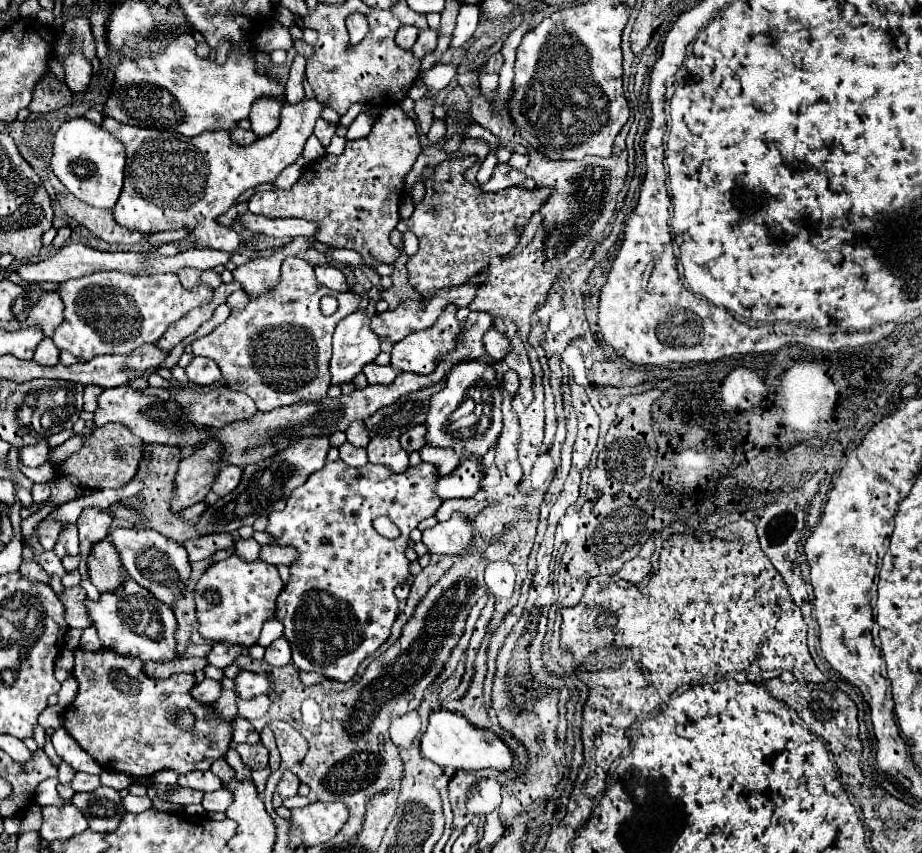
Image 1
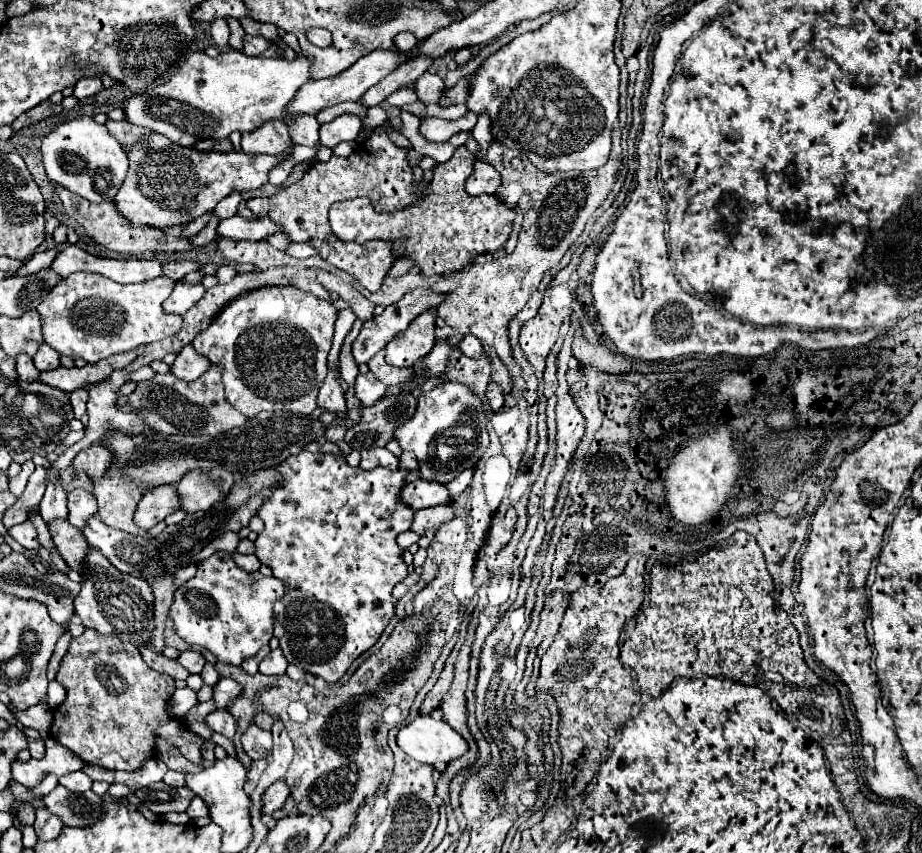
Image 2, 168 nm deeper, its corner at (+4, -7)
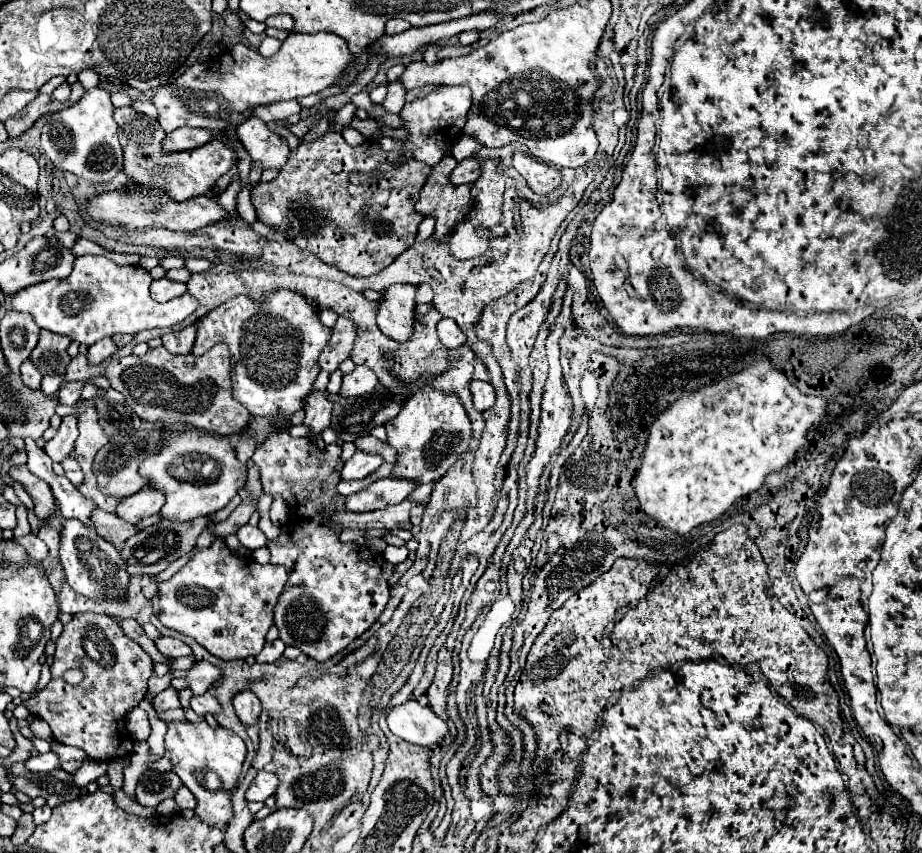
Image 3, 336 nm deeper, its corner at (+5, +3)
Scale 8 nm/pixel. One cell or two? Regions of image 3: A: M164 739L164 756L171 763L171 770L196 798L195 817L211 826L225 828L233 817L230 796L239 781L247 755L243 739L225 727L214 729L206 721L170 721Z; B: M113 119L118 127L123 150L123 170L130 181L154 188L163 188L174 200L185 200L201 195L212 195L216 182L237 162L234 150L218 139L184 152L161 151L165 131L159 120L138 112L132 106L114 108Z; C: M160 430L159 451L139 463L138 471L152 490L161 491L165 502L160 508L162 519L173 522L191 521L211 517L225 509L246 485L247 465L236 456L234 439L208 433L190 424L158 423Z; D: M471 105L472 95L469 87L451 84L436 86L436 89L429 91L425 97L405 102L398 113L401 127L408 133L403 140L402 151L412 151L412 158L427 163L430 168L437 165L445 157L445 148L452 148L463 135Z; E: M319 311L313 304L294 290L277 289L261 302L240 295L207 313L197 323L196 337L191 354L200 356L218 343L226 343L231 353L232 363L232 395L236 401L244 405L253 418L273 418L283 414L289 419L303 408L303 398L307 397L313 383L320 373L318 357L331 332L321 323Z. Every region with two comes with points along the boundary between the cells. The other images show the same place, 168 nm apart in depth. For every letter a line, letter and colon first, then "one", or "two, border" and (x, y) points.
A: one
B: one
C: one
D: one
E: one

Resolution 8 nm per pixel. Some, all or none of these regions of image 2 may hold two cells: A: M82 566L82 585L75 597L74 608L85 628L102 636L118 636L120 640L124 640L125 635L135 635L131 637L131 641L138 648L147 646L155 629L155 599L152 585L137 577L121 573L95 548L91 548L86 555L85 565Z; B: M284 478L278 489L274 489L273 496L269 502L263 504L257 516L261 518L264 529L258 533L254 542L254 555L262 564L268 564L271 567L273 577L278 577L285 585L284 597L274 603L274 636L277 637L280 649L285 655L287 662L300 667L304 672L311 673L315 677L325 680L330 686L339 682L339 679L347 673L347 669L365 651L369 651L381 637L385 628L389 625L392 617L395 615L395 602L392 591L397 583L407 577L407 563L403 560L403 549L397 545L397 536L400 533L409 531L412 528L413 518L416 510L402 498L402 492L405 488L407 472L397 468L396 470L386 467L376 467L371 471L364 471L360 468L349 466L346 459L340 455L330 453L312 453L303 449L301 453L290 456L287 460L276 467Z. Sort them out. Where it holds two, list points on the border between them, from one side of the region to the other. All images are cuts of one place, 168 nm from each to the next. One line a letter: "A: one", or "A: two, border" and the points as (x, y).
A: one
B: one

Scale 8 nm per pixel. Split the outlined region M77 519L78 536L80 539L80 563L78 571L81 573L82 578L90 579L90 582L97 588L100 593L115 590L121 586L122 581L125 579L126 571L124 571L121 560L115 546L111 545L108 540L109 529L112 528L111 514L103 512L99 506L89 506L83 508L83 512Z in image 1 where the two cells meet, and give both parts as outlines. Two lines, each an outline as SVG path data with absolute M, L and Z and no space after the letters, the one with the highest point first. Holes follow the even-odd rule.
M99 506L83 508L77 519L78 536L80 539L80 563L78 571L82 578L88 578L88 557L96 542L106 539L112 528L111 514L103 512Z
M108 538L96 542L88 557L88 577L100 593L115 590L125 579L121 560Z

